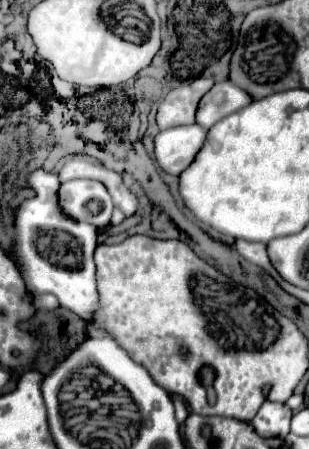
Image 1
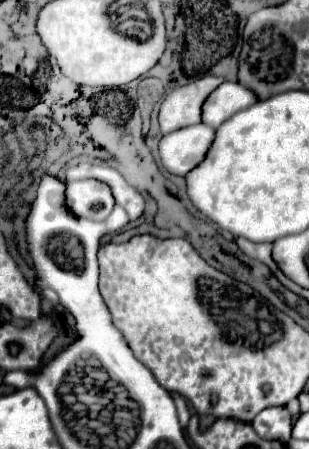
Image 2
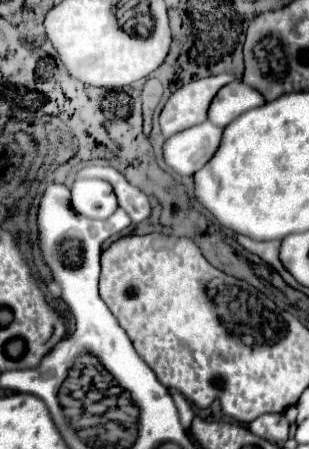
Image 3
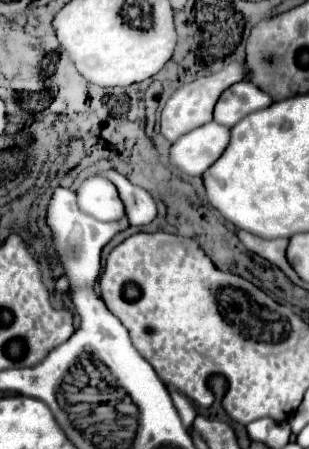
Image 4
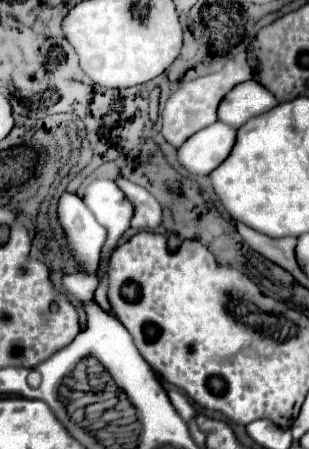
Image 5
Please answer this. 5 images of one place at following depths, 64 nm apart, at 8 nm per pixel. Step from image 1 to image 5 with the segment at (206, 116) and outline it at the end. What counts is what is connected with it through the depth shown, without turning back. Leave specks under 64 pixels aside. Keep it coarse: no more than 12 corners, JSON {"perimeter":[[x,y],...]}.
{"perimeter":[[256,80],[230,90],[218,118],[244,126],[278,100]]}

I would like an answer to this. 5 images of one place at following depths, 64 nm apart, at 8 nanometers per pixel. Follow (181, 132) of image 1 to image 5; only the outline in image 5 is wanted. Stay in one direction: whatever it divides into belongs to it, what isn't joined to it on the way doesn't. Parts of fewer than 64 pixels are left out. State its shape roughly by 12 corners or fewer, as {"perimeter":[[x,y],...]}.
{"perimeter":[[216,122],[178,148],[188,172],[206,176],[228,158],[236,128]]}

